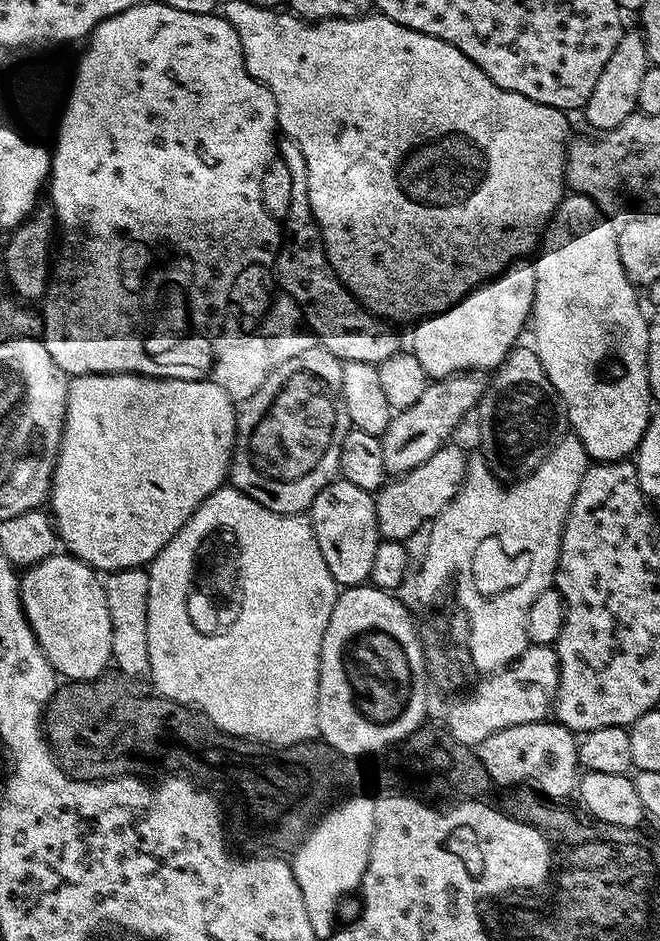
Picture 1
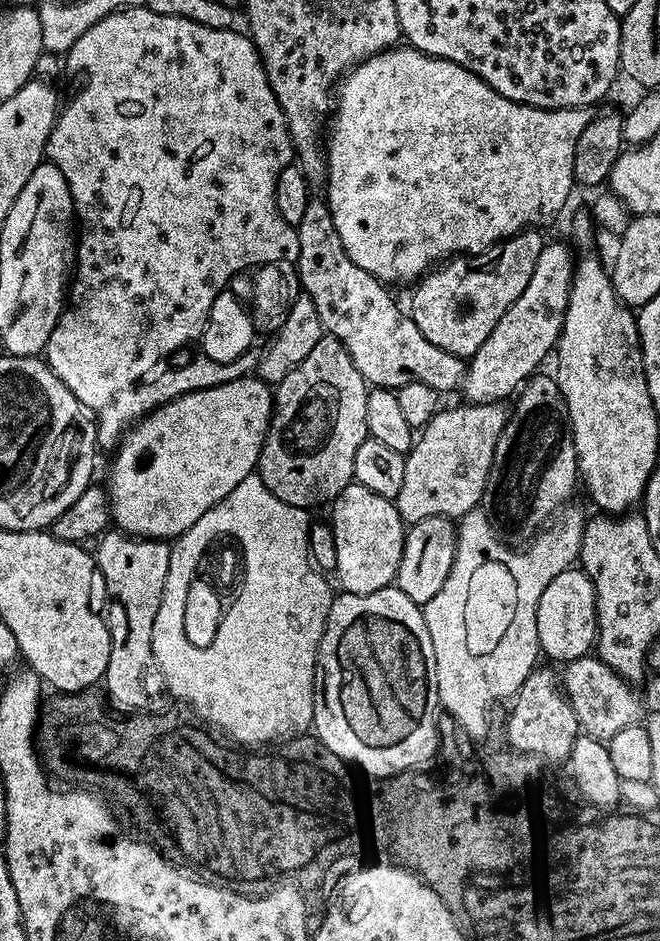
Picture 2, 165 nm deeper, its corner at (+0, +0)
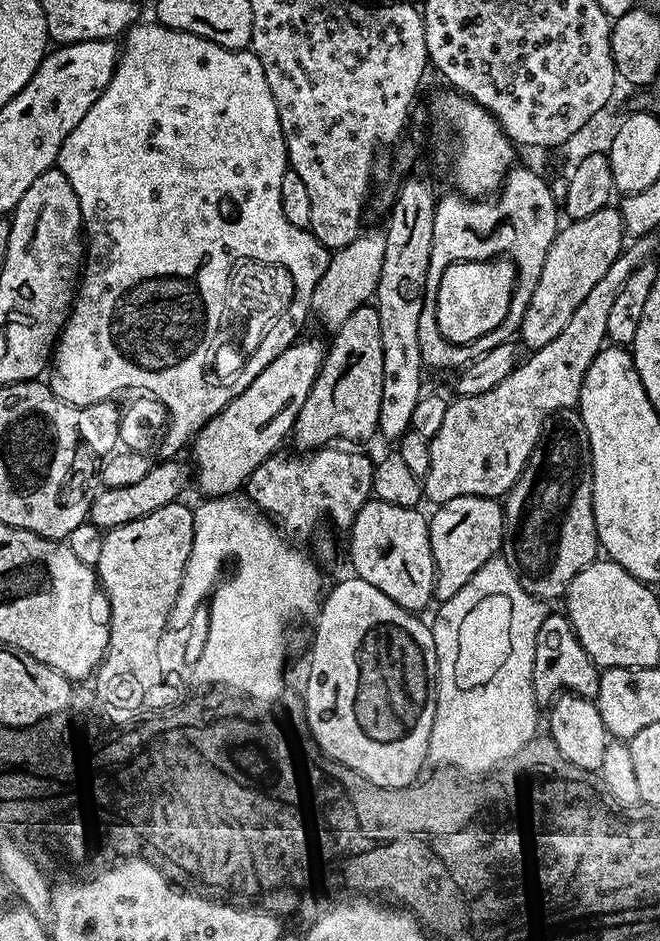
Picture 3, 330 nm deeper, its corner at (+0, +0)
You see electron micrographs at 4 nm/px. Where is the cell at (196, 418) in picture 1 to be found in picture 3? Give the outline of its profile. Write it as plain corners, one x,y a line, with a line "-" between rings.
301,338
296,341
293,347
288,348
246,390
242,390
240,396
235,396
227,406
214,418
210,418
195,433
196,441
192,444
192,452
196,455
196,468
194,464
194,484
204,491
203,495
208,498
219,498
222,496
232,496
236,491
243,489
251,469
262,466
266,459
266,454
272,454
281,447
284,439
289,439
290,430
295,429
296,419
302,410
302,402
306,402
306,394
314,386
314,378
318,378
320,368
324,364
324,354
326,351
325,341
307,340

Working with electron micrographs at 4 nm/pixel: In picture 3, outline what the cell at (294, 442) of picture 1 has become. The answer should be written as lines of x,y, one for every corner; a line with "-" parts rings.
375,307
354,310
327,345
324,364
296,419
294,440
300,450
315,450
341,441
368,440
378,432
378,406
382,406
382,330

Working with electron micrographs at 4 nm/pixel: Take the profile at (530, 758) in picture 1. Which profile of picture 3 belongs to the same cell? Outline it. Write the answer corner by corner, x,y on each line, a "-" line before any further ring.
545,615
542,626
538,626
538,634
534,642
534,674
532,685
537,701
555,701
561,694
587,696
595,698
598,694
598,682
601,669
589,658
586,650
582,650
582,642
574,634
574,626
570,626
567,615

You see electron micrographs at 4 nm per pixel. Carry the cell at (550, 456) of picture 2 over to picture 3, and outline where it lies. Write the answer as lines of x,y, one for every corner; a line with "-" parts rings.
564,408
546,418
538,442
514,486
503,497
504,542
502,555
516,570
516,576
531,596
538,600
559,601
567,593
574,574
598,556
596,523
594,522
594,494
592,493
592,455
590,438
579,411

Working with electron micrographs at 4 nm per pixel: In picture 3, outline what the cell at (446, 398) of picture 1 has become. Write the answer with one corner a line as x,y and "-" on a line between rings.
609,206
590,214
590,218
574,220
557,231
554,242
546,254
546,266
542,266
542,278
538,278
538,287
530,298
519,335
524,336
525,349
535,350
554,342
570,322
570,314
582,306
582,298
590,294
590,289
602,279
602,274
614,266
626,244
624,223
619,211

